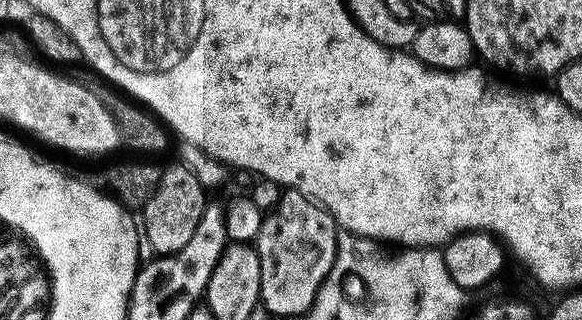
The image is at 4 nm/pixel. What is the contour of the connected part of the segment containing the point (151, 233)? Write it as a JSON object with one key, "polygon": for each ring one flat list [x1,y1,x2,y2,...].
{"polygon":[[176,163,162,169,162,178,158,180,158,185,141,210,147,225,150,247,155,254,165,255,180,251,180,247,184,247,184,243,192,239,208,204,206,196,207,190,202,187,189,166]]}

